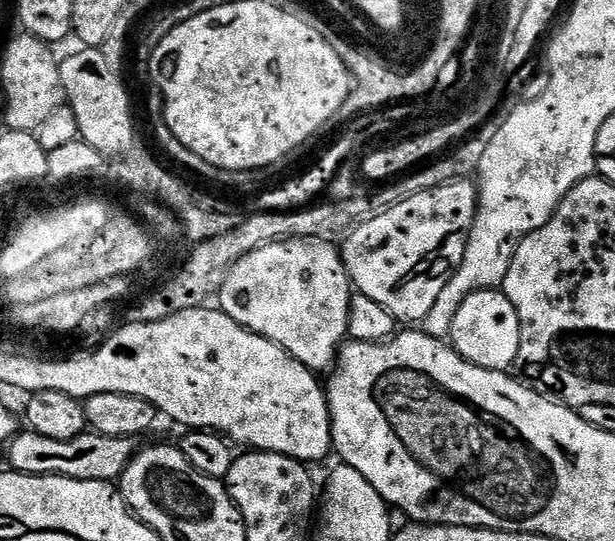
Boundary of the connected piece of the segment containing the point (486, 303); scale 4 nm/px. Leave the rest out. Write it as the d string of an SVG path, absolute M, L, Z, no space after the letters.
M498 289L476 291L460 303L460 311L456 311L456 319L452 319L448 341L464 360L474 365L509 370L520 351L520 319L516 315L516 307L512 307L506 294Z

